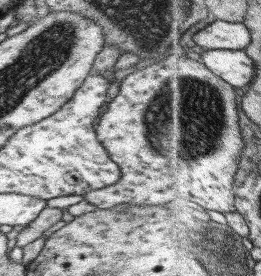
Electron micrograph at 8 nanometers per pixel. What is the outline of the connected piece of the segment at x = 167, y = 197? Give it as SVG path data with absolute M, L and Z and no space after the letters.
M171 50L161 60L127 74L121 80L117 96L108 100L107 110L99 116L95 126L95 137L110 160L119 166L121 176L115 184L86 192L82 198L97 209L126 203L159 205L183 202L224 215L235 212L235 176L243 156L241 150L245 148L237 98L238 90L207 68L199 56L181 56L181 50Z

